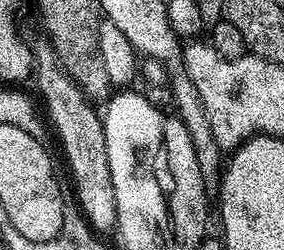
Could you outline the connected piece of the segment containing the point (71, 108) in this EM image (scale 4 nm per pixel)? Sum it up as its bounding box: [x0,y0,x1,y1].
[32,41,118,231]

